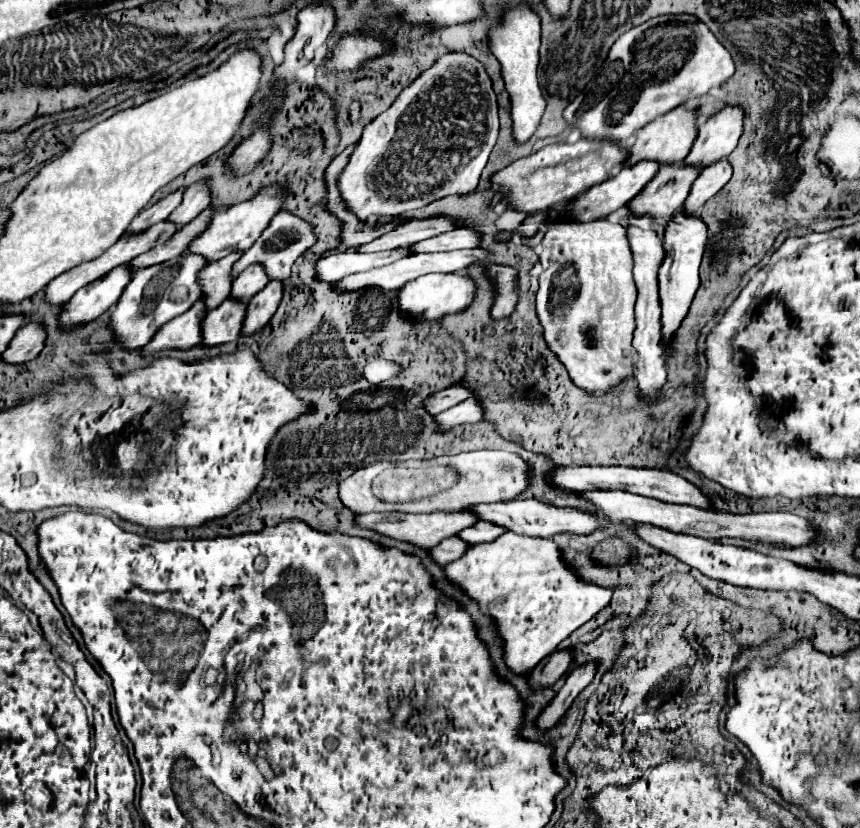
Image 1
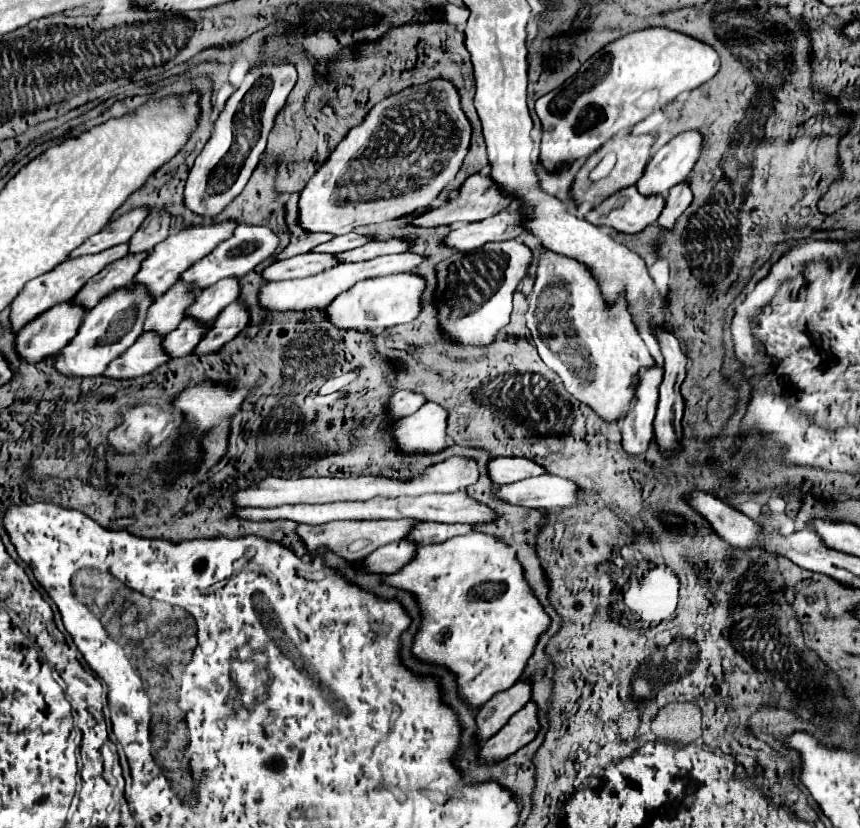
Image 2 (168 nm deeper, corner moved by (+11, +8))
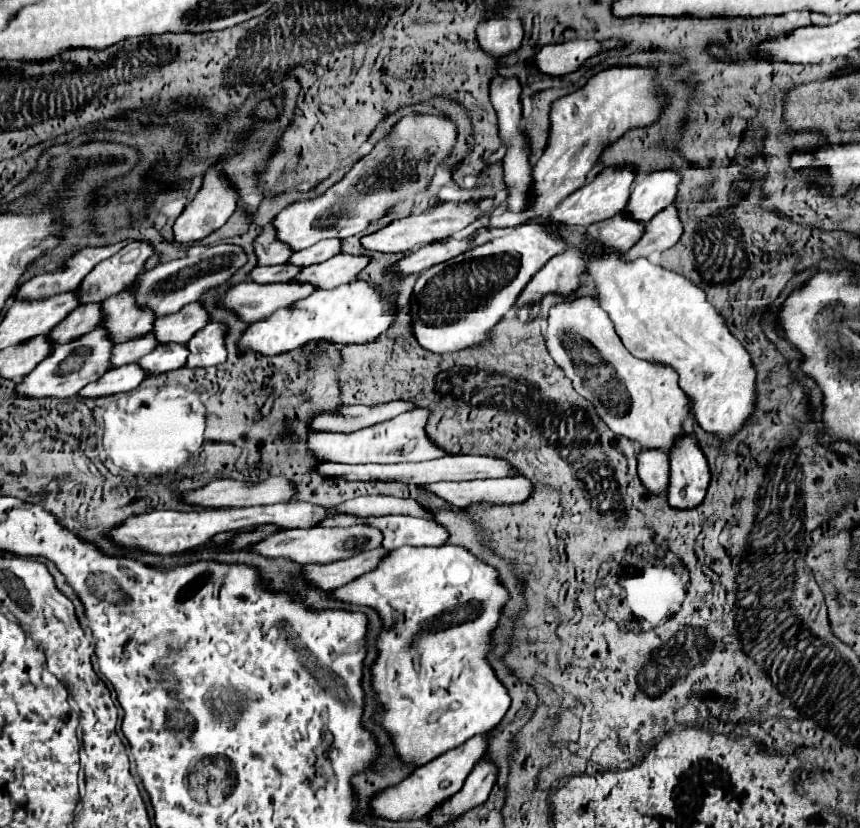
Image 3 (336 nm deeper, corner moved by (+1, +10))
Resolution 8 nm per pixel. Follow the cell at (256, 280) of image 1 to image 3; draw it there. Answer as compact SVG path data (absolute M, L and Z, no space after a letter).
M191 302L179 312L155 320L153 332L163 342L189 342L189 338L209 322L209 312L201 302Z

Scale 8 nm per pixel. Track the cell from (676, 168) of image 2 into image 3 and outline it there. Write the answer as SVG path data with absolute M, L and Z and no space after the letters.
M673 168L639 174L635 190L631 192L627 212L635 220L649 222L657 212L667 208L677 198L677 188L683 174Z

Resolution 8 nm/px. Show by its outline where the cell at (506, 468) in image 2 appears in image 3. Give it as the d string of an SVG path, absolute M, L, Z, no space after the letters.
M447 456L439 460L429 460L429 462L419 462L419 464L361 464L361 466L351 466L351 464L323 464L319 466L319 472L323 476L335 476L335 478L345 478L345 480L365 480L365 478L393 478L397 482L405 484L427 484L427 482L417 482L417 480L481 480L481 478L503 478L503 476L519 476L521 472L507 460L495 458L495 456Z

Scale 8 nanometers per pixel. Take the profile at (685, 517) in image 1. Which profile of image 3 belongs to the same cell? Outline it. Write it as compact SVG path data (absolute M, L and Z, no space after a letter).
M523 476L493 478L493 480L469 480L469 482L435 482L427 484L427 490L437 494L455 506L473 504L523 504L533 496L533 482Z

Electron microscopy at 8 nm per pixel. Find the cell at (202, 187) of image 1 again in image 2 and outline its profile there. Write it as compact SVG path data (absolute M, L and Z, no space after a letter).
M153 212L143 220L139 230L129 240L129 254L141 254L153 250L155 244L165 240L171 230L171 218L165 212Z

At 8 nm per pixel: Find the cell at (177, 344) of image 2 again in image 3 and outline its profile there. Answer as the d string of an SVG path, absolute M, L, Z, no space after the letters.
M169 342L169 344L159 344L151 354L143 356L139 362L143 362L147 370L155 370L155 374L161 374L181 368L187 362L187 356L189 356L187 344Z

